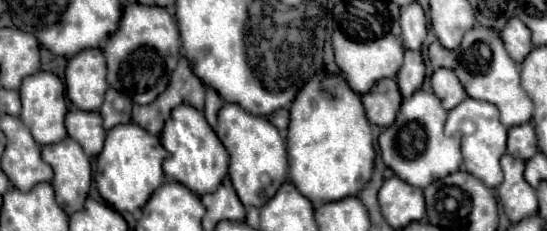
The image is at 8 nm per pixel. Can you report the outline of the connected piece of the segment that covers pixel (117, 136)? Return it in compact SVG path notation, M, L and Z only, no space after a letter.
M116 125L108 131L102 153L96 159L96 185L106 203L116 211L130 211L144 207L150 193L164 183L162 161L166 159L166 149L156 135L150 135L140 125Z

